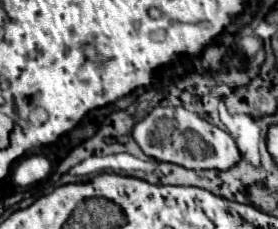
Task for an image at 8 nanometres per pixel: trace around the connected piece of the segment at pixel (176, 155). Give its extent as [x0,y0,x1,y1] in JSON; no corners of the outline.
[133,106,241,170]

